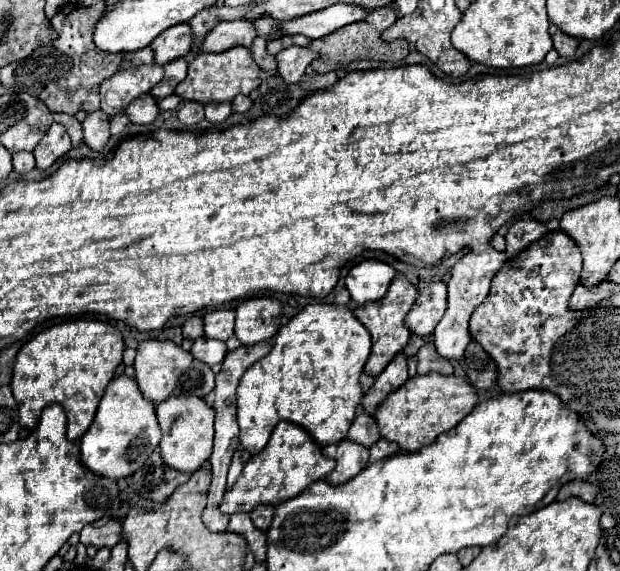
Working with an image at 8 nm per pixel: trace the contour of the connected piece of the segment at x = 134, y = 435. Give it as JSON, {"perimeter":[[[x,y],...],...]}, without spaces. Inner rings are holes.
{"perimeter":[[[115,377],[97,407],[91,427],[81,437],[81,459],[97,475],[109,479],[131,477],[139,467],[143,467],[147,455],[161,441],[161,429],[155,417],[155,405],[143,397],[137,381],[133,377]]]}

